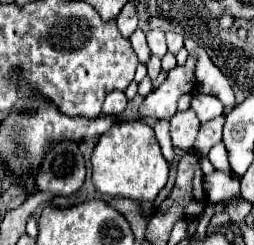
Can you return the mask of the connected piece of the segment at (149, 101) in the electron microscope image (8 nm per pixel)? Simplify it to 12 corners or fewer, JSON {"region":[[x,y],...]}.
{"region":[[194,58],[168,72],[144,98],[138,118],[170,120],[194,88]]}

